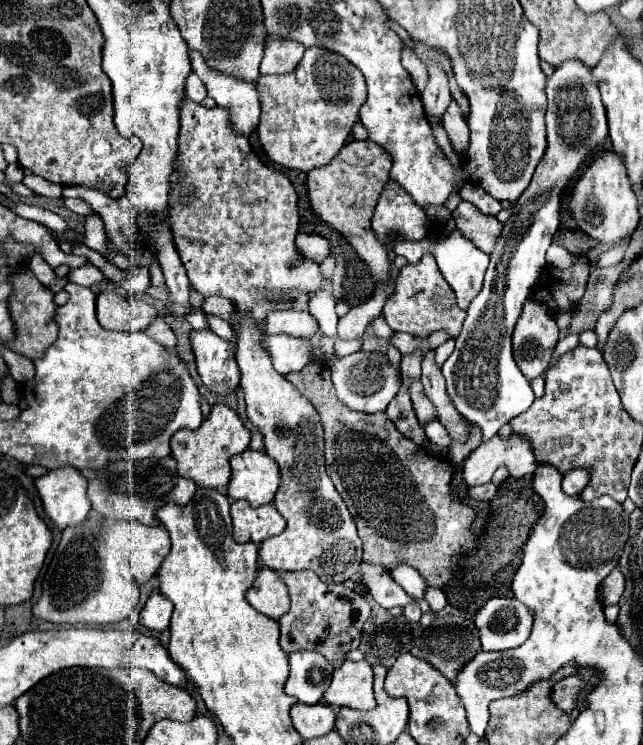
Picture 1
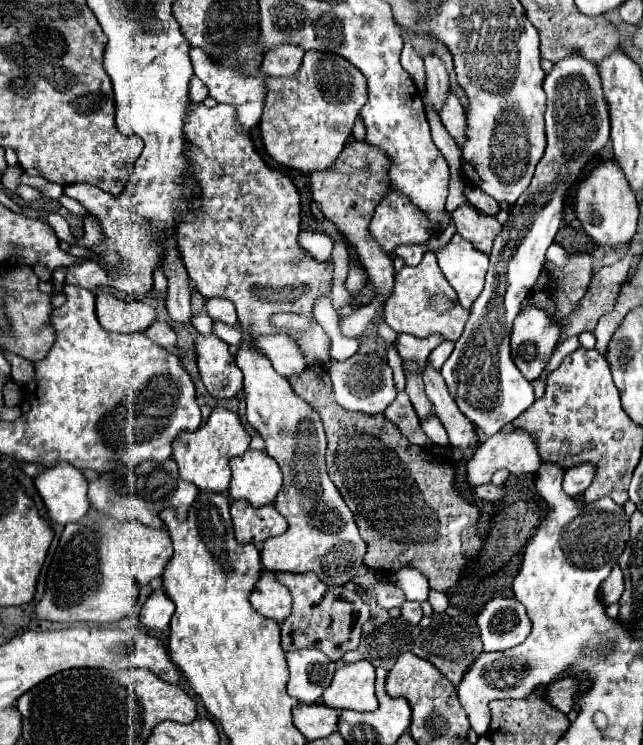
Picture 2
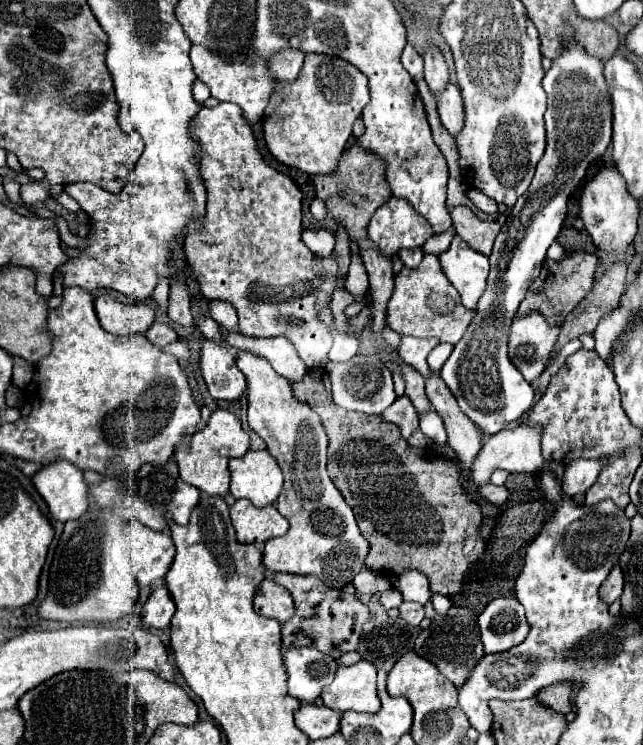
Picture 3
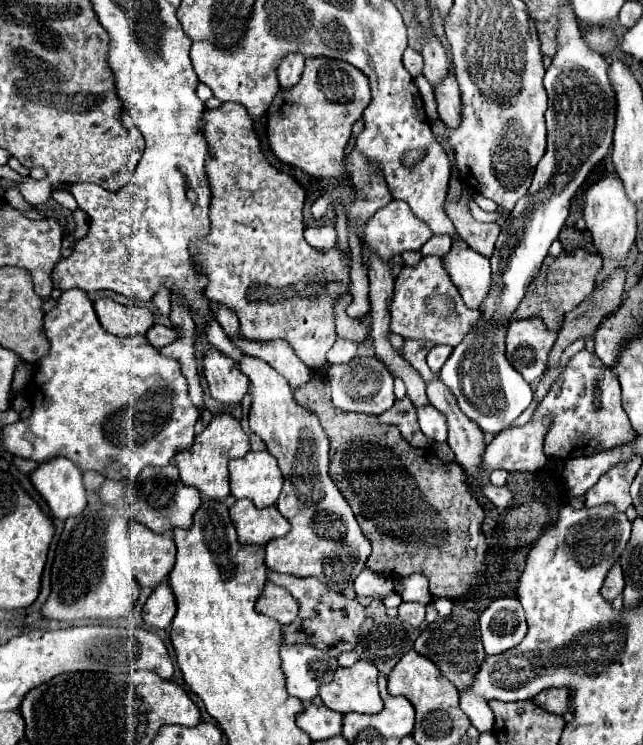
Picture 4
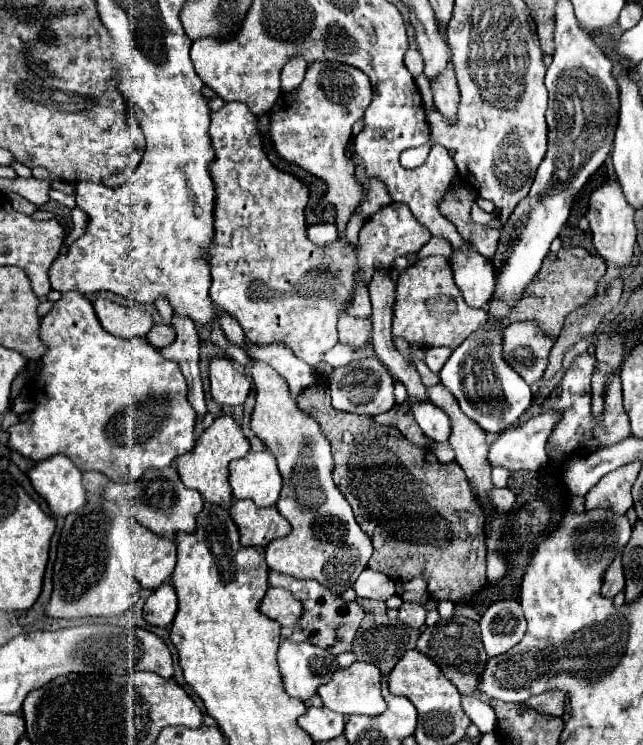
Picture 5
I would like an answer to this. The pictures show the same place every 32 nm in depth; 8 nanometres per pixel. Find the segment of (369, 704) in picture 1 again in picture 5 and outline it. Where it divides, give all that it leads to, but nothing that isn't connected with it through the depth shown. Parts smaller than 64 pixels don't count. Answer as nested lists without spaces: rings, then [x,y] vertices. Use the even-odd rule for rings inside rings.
[[[354,662],[350,668],[338,668],[332,680],[318,690],[326,708],[340,712],[344,716],[350,714],[366,714],[378,716],[386,710],[386,702],[380,694],[380,670],[372,662]]]

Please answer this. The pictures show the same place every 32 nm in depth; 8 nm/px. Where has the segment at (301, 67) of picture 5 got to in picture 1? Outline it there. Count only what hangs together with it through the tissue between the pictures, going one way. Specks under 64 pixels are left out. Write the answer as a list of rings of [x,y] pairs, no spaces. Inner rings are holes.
[[[268,40],[260,74],[286,74],[292,72],[304,54],[304,46],[296,40]]]

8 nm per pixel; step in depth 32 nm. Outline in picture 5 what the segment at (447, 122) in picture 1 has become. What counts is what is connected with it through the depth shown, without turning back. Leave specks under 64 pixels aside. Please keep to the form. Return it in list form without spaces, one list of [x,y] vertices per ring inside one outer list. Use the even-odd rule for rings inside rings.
[[[450,64],[444,70],[444,74],[440,74],[432,82],[432,92],[434,92],[436,110],[448,120],[456,118],[458,104],[460,104],[460,92],[458,92],[458,84],[456,84],[456,78],[454,78],[454,68]]]

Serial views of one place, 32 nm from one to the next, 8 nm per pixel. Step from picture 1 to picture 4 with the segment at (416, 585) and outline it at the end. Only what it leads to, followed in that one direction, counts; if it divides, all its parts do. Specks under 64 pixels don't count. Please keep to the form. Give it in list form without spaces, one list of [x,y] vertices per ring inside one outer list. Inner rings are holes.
[[[412,574],[412,576],[406,576],[404,580],[398,580],[398,592],[404,602],[420,602],[420,604],[432,602],[428,580],[420,574]]]

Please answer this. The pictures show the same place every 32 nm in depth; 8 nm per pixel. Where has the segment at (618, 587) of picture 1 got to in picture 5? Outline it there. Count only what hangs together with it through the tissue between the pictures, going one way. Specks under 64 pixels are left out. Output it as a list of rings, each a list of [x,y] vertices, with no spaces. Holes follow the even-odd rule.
[[[616,558],[612,562],[612,566],[606,570],[604,574],[604,584],[602,584],[602,596],[604,598],[614,598],[618,592],[624,590],[624,572],[622,572],[622,564],[620,558]]]

